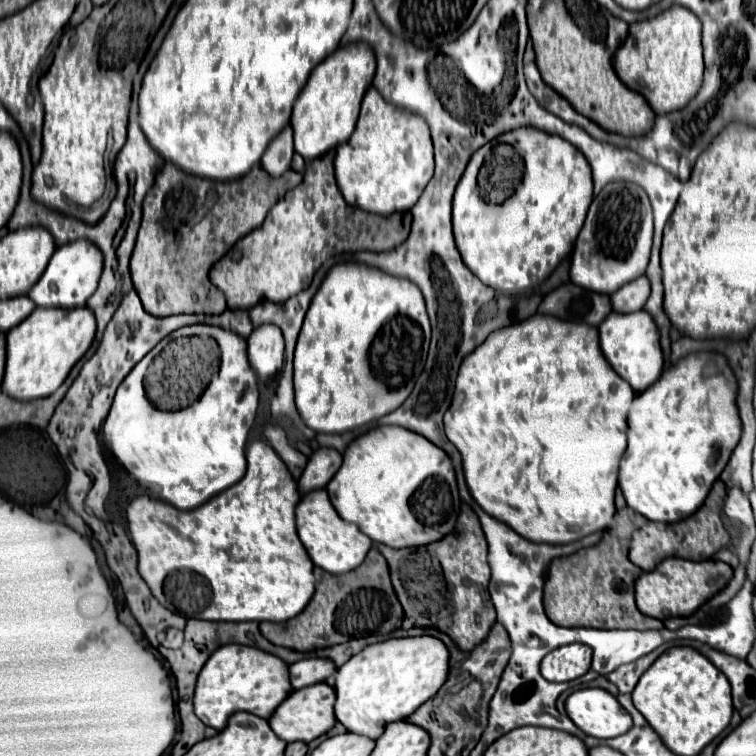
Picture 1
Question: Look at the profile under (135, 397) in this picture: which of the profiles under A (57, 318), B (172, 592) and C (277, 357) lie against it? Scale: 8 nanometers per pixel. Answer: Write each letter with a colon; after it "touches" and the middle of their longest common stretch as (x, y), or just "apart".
A: apart
B: touches (208, 499)
C: touches (249, 363)

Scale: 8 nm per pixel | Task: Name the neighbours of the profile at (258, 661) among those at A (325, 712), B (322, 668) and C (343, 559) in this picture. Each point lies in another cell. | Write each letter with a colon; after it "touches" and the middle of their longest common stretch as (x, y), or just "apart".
A: touches (280, 703)
B: touches (289, 678)
C: apart

